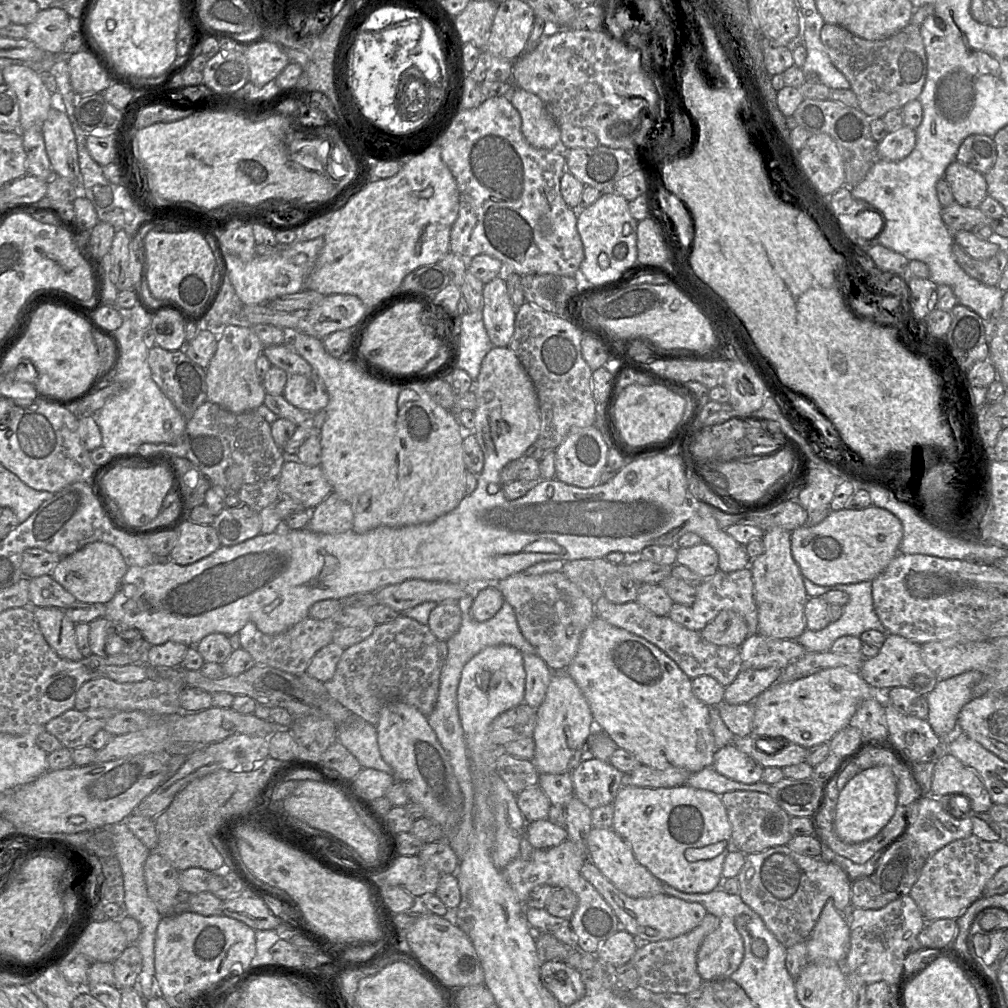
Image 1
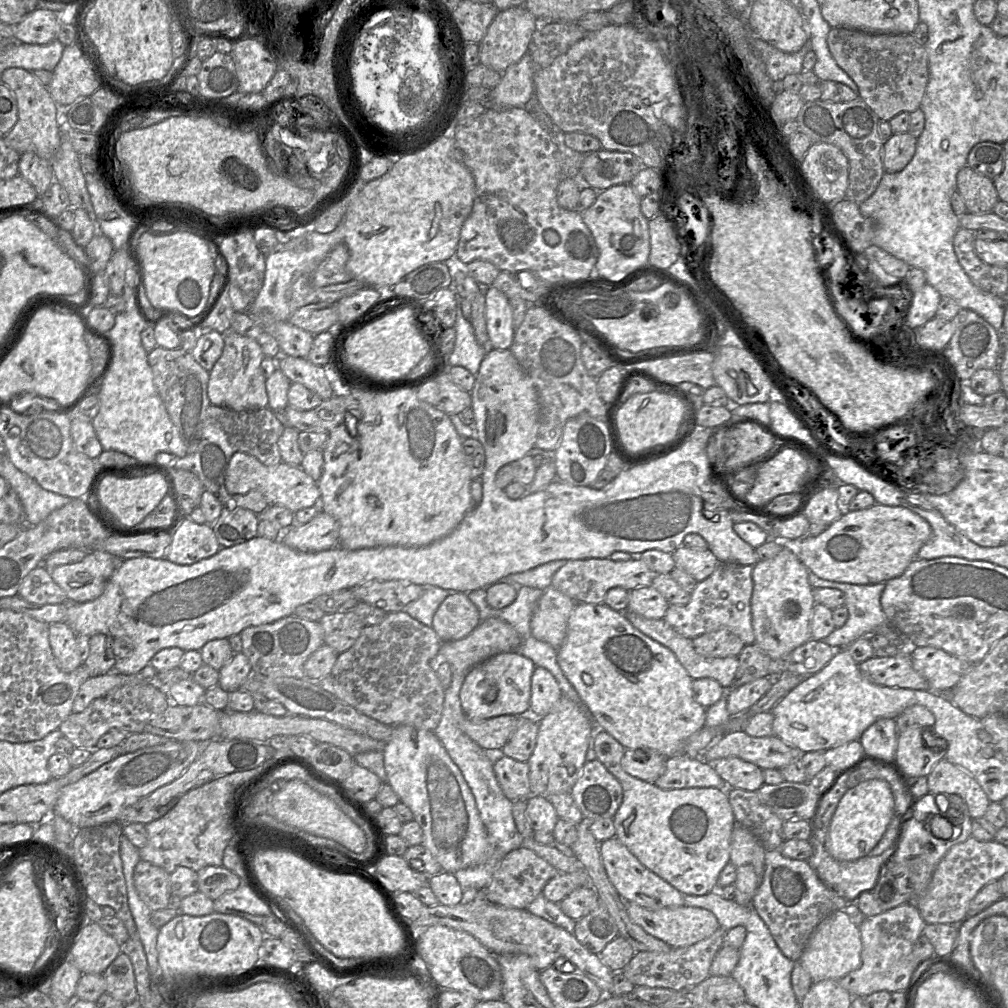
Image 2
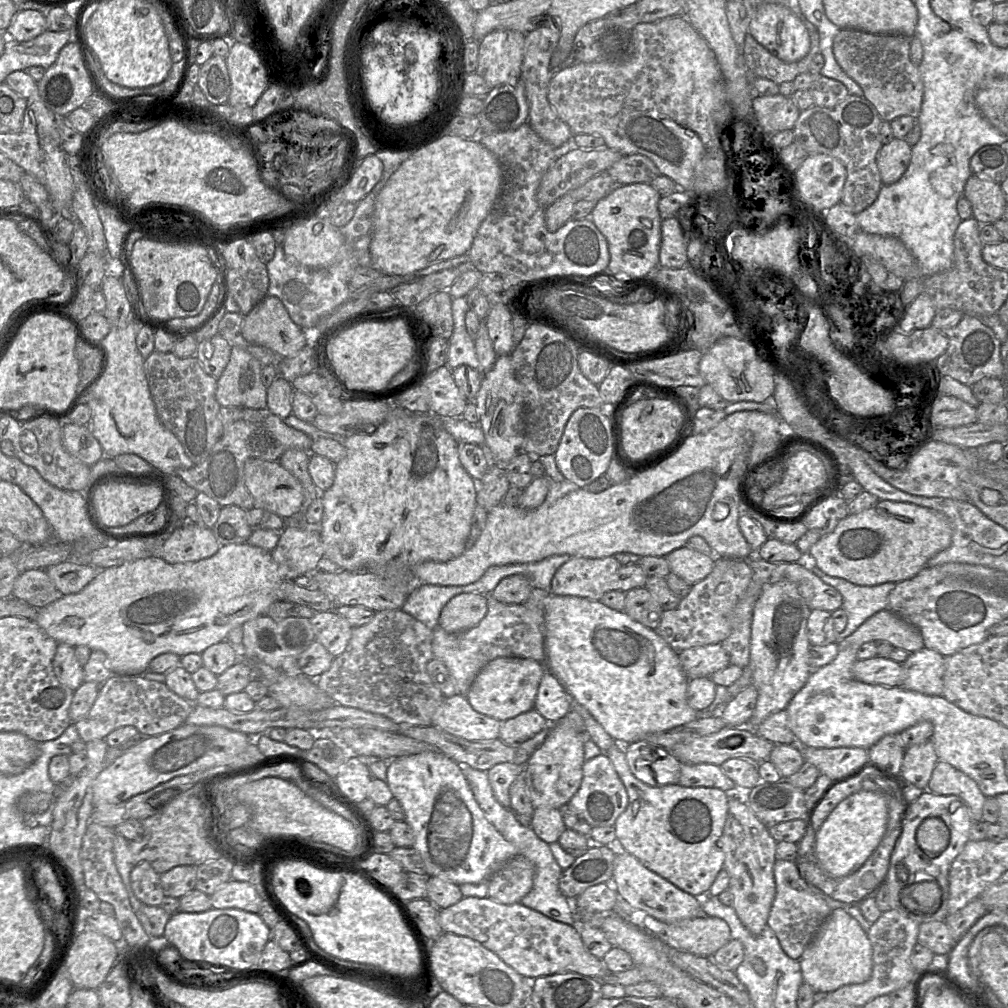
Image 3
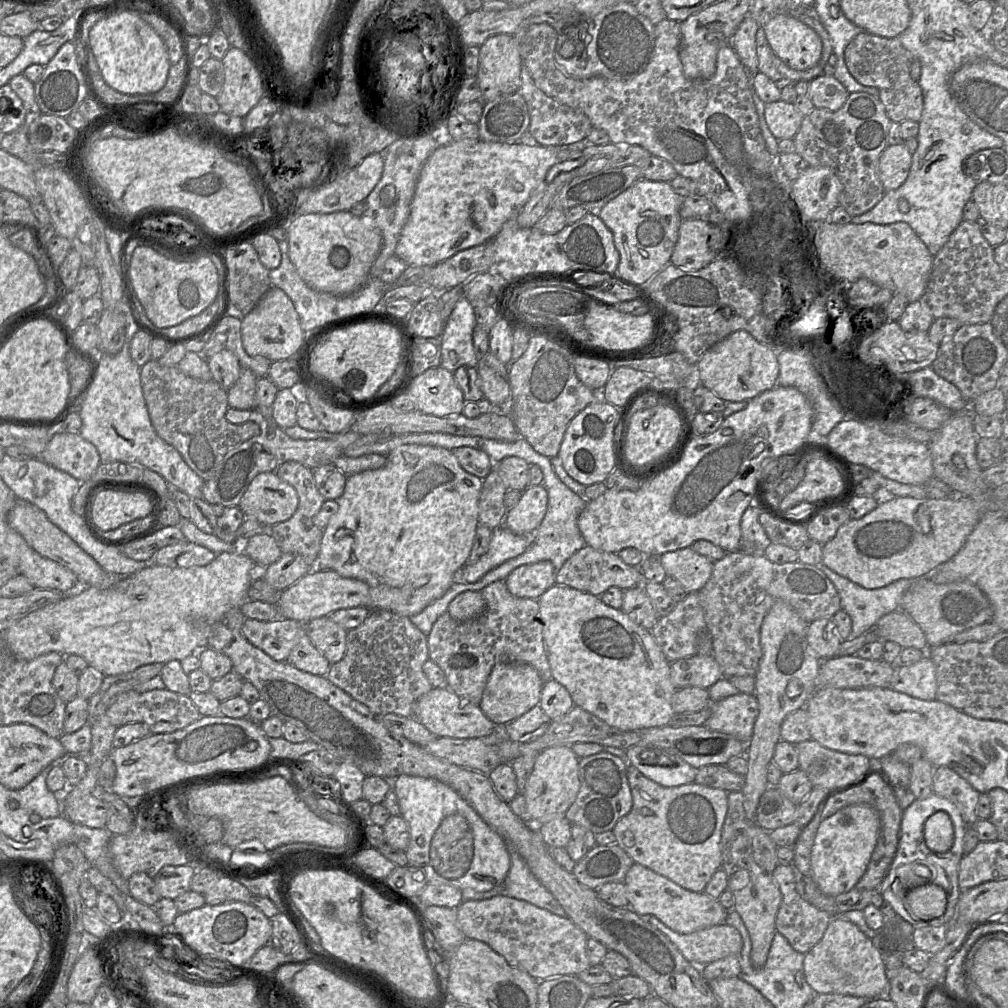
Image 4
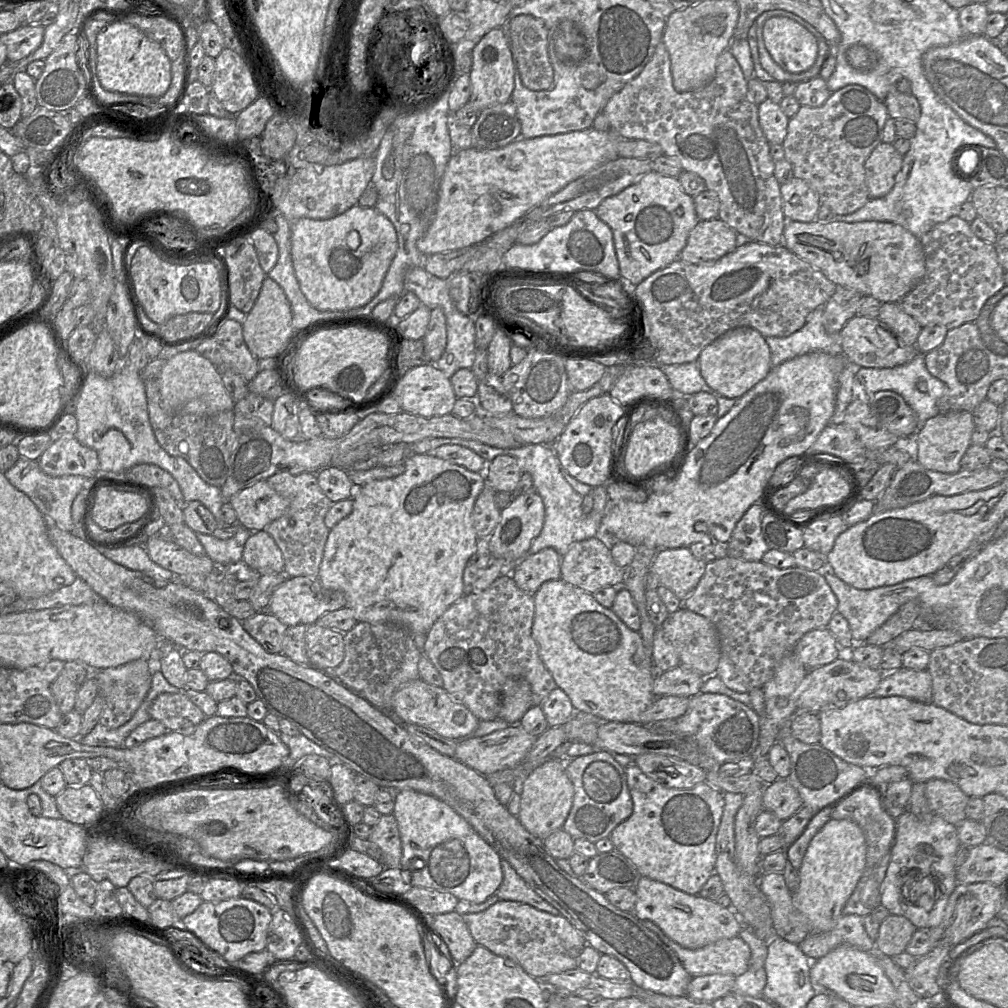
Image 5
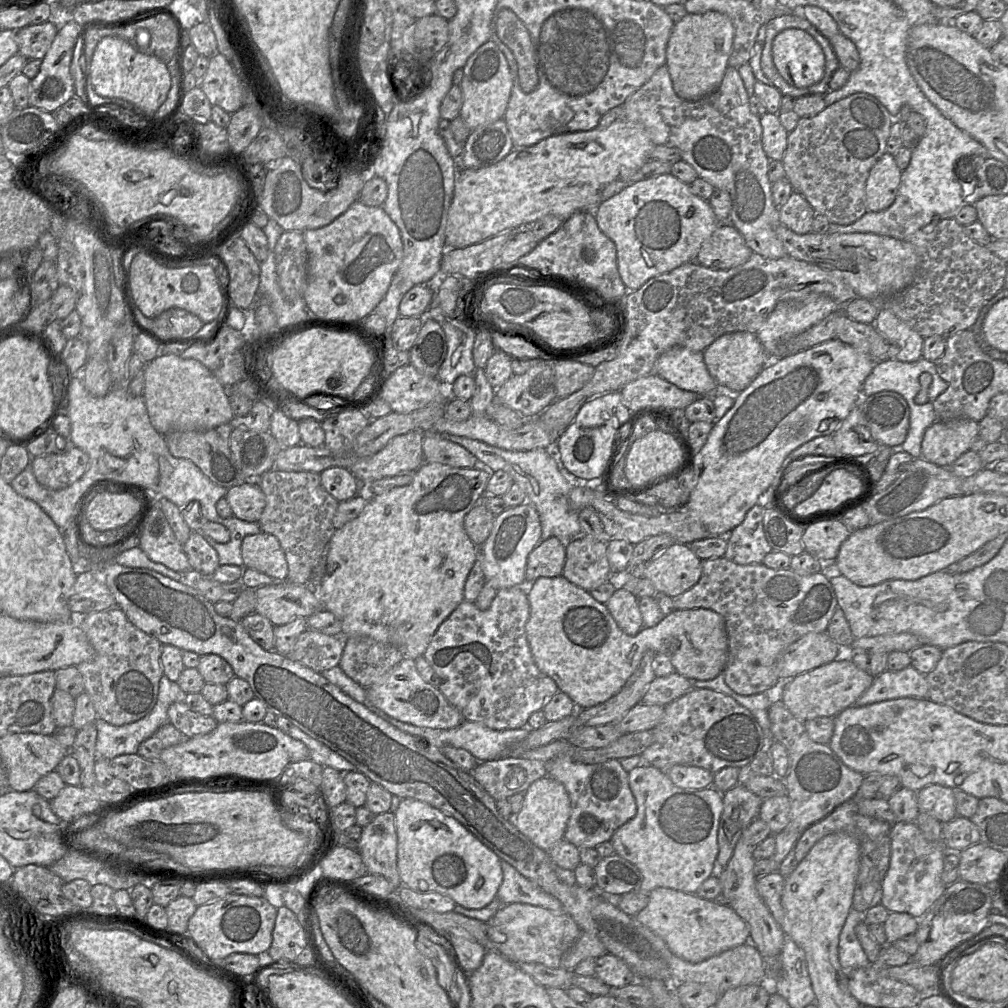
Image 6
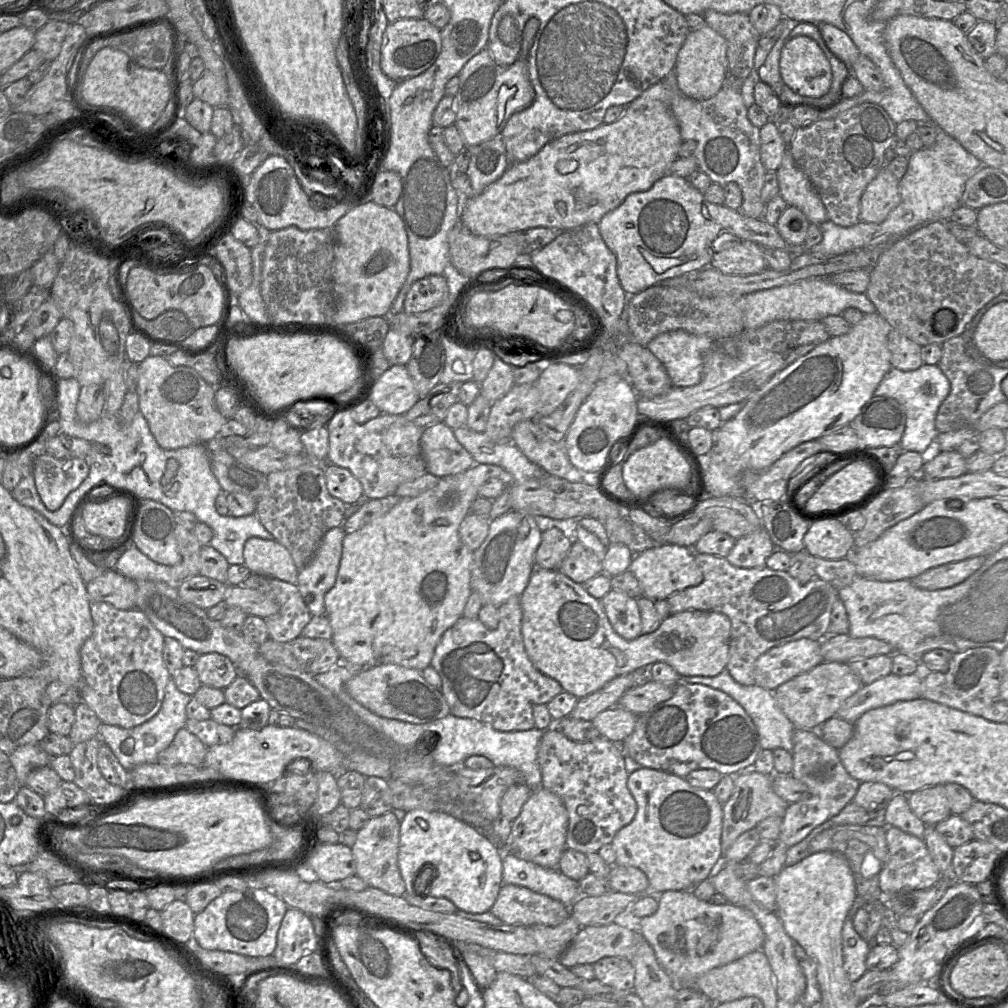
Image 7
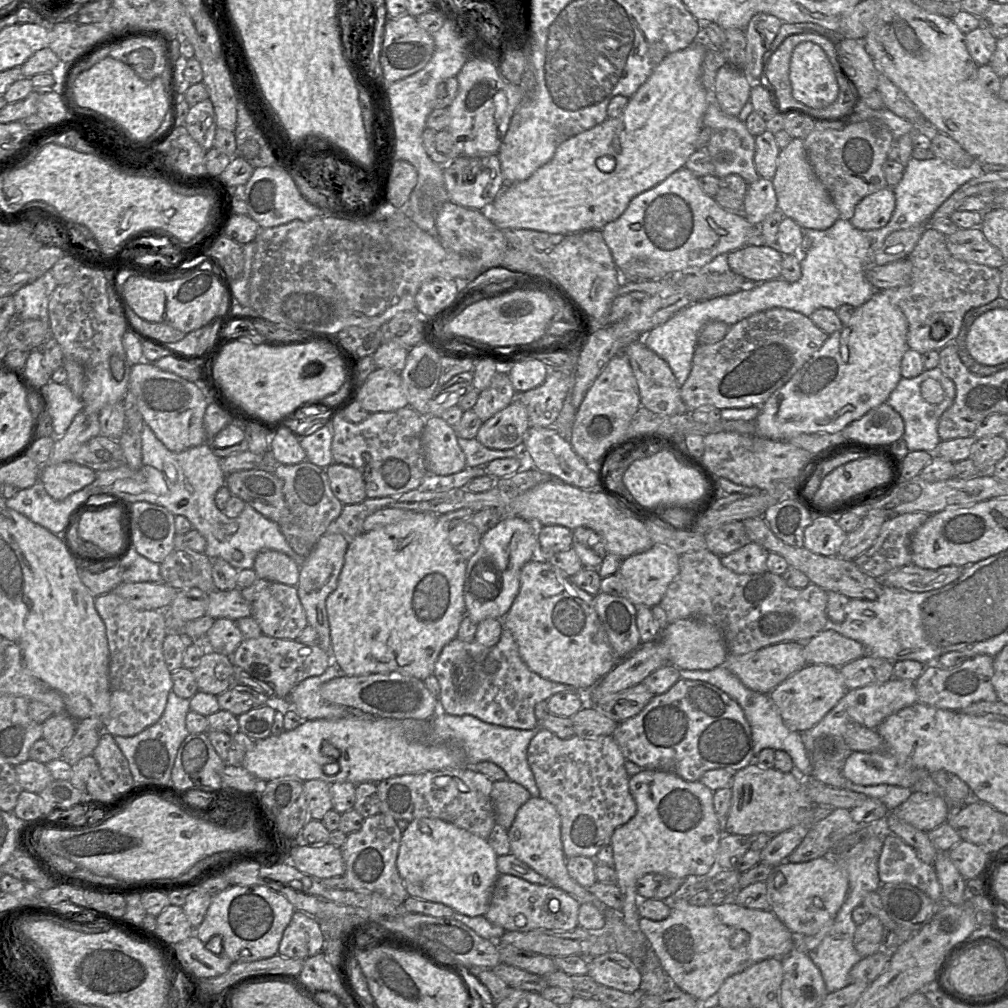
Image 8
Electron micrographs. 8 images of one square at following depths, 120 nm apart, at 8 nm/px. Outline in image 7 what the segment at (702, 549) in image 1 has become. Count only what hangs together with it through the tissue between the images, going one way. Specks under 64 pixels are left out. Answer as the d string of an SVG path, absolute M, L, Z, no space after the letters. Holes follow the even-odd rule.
M646 543L635 554L629 570L638 579L642 596L651 600L668 599L672 594L703 581L703 573L698 566L693 548L675 544Z

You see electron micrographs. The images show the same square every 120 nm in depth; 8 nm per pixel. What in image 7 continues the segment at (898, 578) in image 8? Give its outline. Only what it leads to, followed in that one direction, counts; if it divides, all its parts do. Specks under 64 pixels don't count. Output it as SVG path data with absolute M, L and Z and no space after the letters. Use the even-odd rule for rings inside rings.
M976 556L938 566L916 576L911 581L916 587L929 591L950 588L964 582L979 570L987 557Z

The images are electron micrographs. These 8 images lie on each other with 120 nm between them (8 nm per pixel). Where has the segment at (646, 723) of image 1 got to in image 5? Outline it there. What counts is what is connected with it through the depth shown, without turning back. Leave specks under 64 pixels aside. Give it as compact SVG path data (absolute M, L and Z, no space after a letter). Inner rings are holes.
M561 578L544 582L533 595L533 599L535 613L532 624L532 636L538 646L539 656L545 667L552 674L557 686L570 698L574 709L576 711L592 714L598 717L602 722L639 723L640 715L646 711L656 699L653 693L654 680L657 673L662 673L656 672L651 652L646 652L640 633L628 628L611 608L605 608L600 605L591 593L575 587L563 581Z

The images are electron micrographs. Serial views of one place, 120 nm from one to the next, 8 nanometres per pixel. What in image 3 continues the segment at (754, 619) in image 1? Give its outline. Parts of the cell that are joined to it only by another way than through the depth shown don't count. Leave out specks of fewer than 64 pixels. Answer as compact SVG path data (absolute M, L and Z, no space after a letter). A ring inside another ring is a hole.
M717 557L710 574L692 585L689 593L672 610L665 610L656 632L677 652L696 646L721 643L732 632L732 613L740 597L746 591L753 576L752 568L743 558Z

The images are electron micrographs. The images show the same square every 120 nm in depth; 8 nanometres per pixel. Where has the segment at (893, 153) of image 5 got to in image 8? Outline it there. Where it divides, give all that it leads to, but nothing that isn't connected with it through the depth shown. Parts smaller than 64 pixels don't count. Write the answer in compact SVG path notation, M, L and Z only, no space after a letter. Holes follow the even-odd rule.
M886 187L864 197L849 220L859 230L876 230L888 224L895 210L893 188Z

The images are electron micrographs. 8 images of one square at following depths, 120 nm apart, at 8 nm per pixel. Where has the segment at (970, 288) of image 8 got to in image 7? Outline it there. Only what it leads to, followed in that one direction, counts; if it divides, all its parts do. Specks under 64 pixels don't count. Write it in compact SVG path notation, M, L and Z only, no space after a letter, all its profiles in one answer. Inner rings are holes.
M933 222L921 228L914 228L902 238L895 240L879 257L877 264L870 270L870 282L865 292L866 296L875 305L877 313L881 315L893 329L900 334L914 341L920 346L929 344L942 345L951 338L960 336L966 330L968 324L972 321L977 312L982 309L989 301L1002 293L1005 266L980 259L971 254L967 246L959 242L948 230L944 222Z

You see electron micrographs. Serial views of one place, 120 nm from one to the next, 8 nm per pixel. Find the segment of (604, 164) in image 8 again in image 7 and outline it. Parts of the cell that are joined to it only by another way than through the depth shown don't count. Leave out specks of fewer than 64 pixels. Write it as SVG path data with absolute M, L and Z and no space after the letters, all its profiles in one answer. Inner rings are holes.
M672 71L668 76L650 86L639 97L627 105L624 114L615 122L611 124L602 123L592 130L563 135L548 142L536 155L527 161L510 164L500 179L489 185L480 195L463 202L463 209L461 209L462 224L473 234L479 236L500 236L535 227L548 227L567 231L587 223L598 224L605 214L619 207L629 194L650 189L656 181L669 173L671 164L679 157L678 150L683 140L680 135L678 122L670 108L671 93L674 92L681 91L678 88L676 75Z

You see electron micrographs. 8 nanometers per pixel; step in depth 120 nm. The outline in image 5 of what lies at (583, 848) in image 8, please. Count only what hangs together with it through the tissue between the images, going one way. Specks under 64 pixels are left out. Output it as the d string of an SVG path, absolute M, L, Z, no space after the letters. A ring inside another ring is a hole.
M596 751L567 760L565 770L574 787L574 798L562 828L573 839L584 838L595 843L608 837L618 824L631 816L633 802L625 768L615 760L611 752Z

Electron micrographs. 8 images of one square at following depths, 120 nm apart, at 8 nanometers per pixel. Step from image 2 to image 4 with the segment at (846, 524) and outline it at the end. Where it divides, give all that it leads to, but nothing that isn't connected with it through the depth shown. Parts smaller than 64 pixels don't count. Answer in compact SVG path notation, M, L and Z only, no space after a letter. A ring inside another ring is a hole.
M887 495L879 499L873 511L860 519L849 520L838 529L835 537L822 547L822 563L865 589L882 588L900 579L919 580L959 552L986 511L980 501L966 496L915 499Z

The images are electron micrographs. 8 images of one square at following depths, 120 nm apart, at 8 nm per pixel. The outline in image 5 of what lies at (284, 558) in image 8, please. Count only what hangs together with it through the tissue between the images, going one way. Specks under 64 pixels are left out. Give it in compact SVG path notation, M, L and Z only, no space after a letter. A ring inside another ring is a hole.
M251 531L244 545L242 563L261 576L284 572L284 560L280 548L265 531Z

